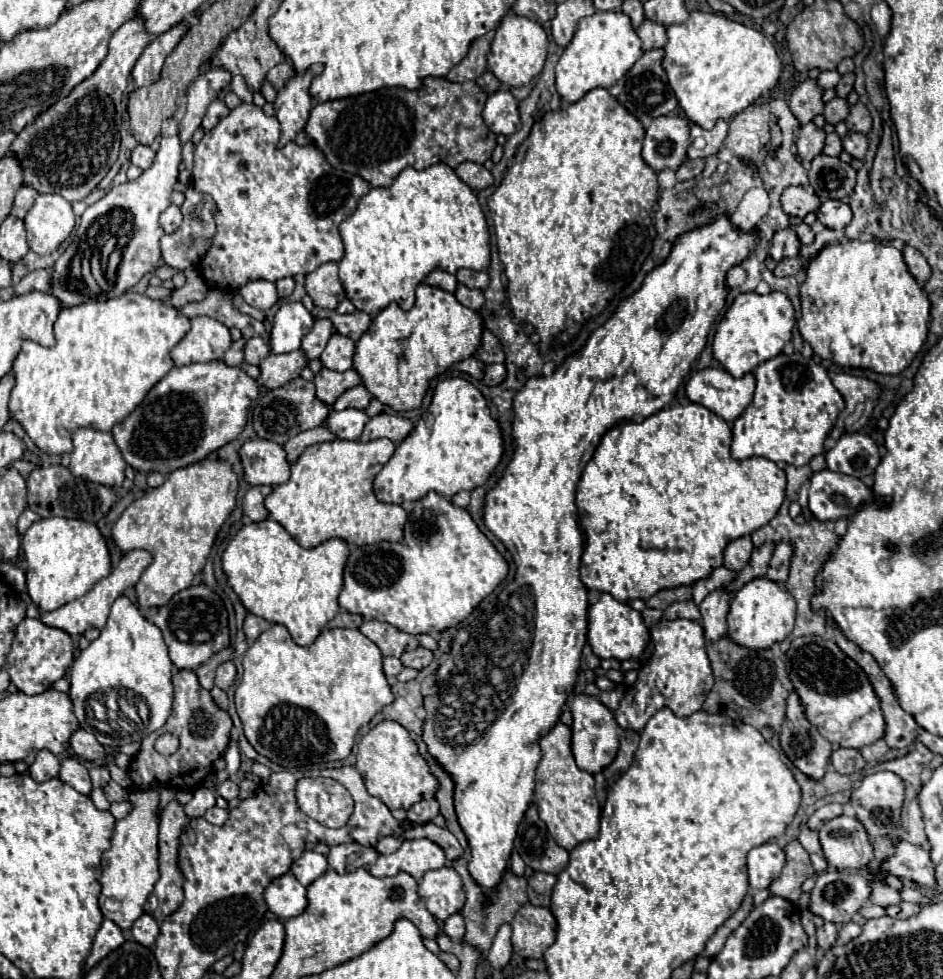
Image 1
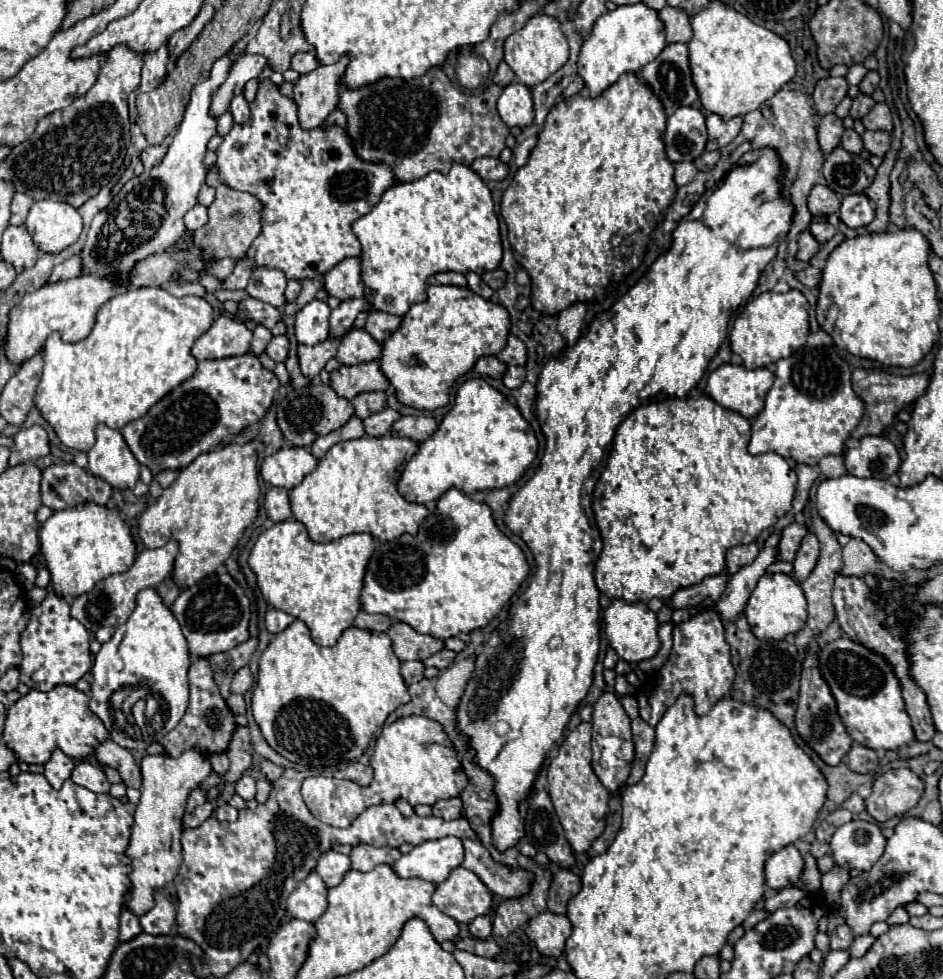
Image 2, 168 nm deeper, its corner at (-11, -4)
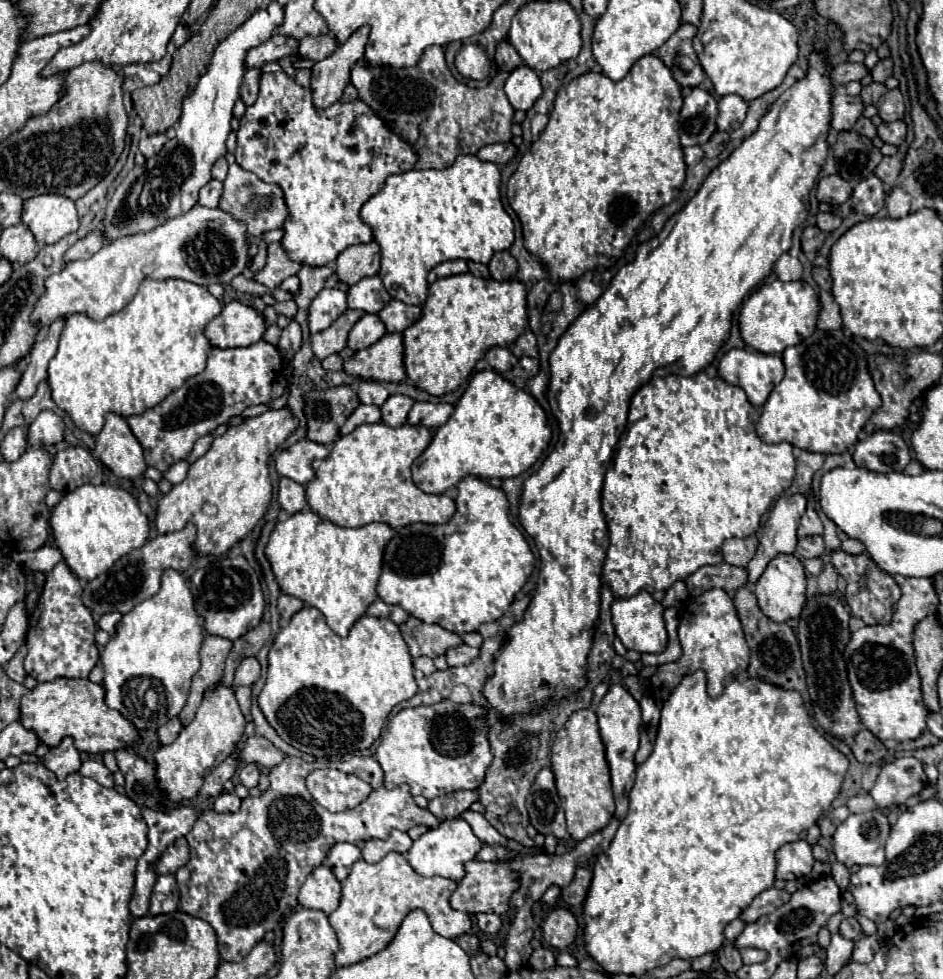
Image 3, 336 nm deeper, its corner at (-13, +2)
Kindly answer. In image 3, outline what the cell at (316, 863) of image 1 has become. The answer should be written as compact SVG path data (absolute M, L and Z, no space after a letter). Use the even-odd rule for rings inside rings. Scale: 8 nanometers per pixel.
M337 843L337 845L331 847L331 853L327 855L325 865L335 873L335 877L339 881L343 881L349 875L353 863L359 861L359 859L361 859L361 849L357 845Z

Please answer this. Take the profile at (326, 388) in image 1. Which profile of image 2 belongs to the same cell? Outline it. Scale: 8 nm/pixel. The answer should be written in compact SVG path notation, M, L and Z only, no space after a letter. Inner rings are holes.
M379 361L353 367L343 365L331 373L331 389L343 399L353 399L363 391L385 391L387 387L389 381L379 369Z

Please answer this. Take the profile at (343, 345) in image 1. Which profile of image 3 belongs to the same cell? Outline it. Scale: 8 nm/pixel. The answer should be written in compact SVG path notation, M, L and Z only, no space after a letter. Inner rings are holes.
M367 313L367 315L363 315L363 317L355 323L355 327L351 329L351 333L349 333L349 347L355 349L355 351L365 349L365 347L373 345L375 341L379 341L385 333L387 333L387 329L385 329L385 325L381 323L379 315Z

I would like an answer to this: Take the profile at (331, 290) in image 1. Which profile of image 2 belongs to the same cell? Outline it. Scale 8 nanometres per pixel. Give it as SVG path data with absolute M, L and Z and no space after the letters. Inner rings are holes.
M343 259L331 271L325 273L323 285L331 297L339 301L347 299L361 299L363 297L363 283L361 283L361 259Z

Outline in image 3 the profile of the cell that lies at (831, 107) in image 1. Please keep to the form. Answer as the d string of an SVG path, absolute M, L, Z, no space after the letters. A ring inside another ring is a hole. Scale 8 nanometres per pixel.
M871 83L871 85L863 87L863 91L861 91L861 97L863 97L865 105L875 105L883 93L887 93L887 87L885 87L885 83Z

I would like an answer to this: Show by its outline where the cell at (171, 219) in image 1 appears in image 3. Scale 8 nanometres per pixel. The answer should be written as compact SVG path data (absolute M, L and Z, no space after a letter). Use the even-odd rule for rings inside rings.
M211 179L199 193L199 203L201 205L207 205L207 207L217 207L219 205L219 199L221 199L221 193L223 193L223 181L217 181L217 179Z

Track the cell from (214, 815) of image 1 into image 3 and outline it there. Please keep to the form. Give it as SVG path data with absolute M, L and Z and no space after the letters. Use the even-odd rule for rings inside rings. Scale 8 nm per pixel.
M221 793L217 799L215 799L215 811L217 813L235 813L237 809L241 807L241 799L233 793Z

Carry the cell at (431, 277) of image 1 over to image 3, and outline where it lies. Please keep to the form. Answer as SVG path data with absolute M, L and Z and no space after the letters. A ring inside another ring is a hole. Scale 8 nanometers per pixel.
M455 259L455 261L445 261L445 263L439 263L433 273L437 277L449 277L449 275L459 275L459 273L467 273L467 261L463 259Z

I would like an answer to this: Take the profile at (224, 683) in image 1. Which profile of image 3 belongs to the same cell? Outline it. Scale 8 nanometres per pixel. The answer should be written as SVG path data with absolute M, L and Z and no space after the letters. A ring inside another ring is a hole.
M247 657L241 661L241 665L235 671L235 681L233 687L241 687L241 685L253 685L257 679L261 677L261 665L255 657Z

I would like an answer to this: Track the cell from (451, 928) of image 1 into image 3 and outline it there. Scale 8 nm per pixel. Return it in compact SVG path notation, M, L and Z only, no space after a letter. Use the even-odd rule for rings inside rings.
M481 913L477 915L477 923L479 923L479 929L485 931L485 933L497 933L503 925L501 917L495 915L495 913Z

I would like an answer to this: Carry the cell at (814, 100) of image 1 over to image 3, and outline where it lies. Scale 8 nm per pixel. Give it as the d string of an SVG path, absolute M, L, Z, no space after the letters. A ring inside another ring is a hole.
M845 61L841 65L837 65L833 71L831 71L831 79L833 79L833 85L835 87L841 87L849 81L861 81L865 75L869 73L869 69L863 65L863 63L851 63L851 61Z

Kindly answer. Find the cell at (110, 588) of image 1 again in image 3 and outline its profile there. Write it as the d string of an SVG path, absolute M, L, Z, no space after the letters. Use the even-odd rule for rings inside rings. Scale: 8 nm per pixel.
M187 523L181 531L157 535L155 539L147 541L143 547L123 555L119 561L115 561L115 565L107 573L101 573L97 579L85 583L83 605L87 605L95 617L101 617L103 613L109 611L129 613L139 601L145 601L147 597L153 597L159 591L161 575L165 569L169 567L179 571L189 569L189 565L195 559L195 547L193 547L195 537L197 537L195 525Z

